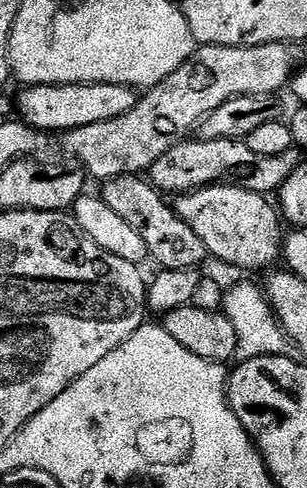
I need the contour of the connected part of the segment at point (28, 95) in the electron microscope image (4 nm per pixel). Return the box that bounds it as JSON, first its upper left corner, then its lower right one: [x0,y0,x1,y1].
[17,83,137,135]

